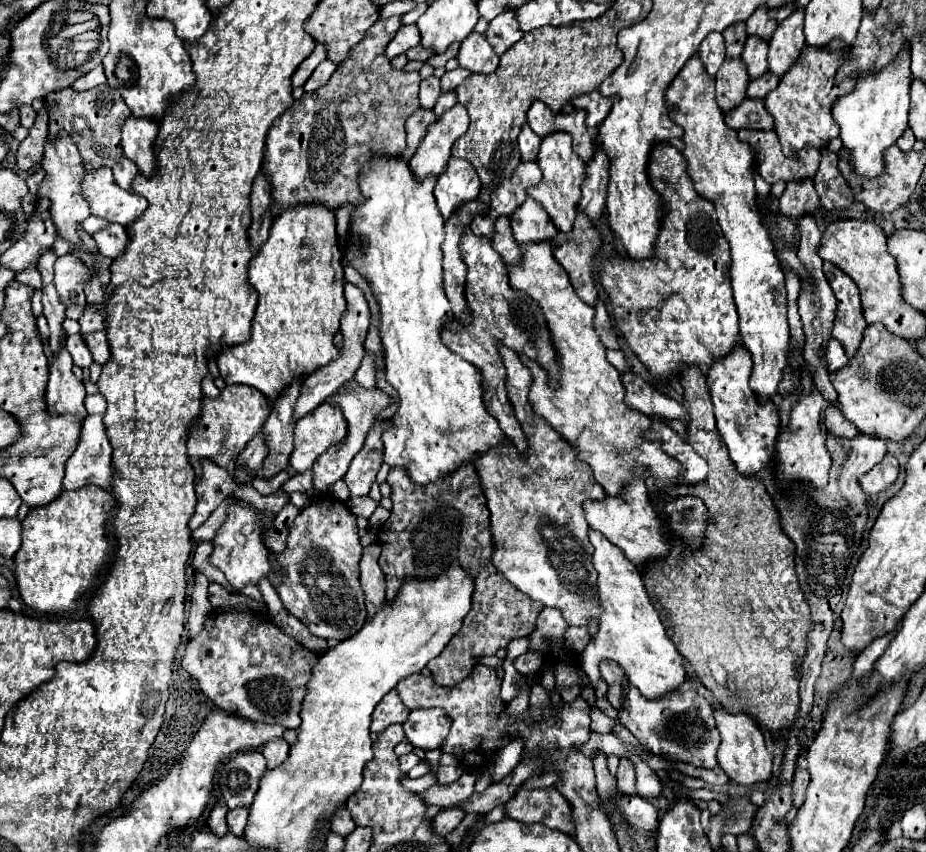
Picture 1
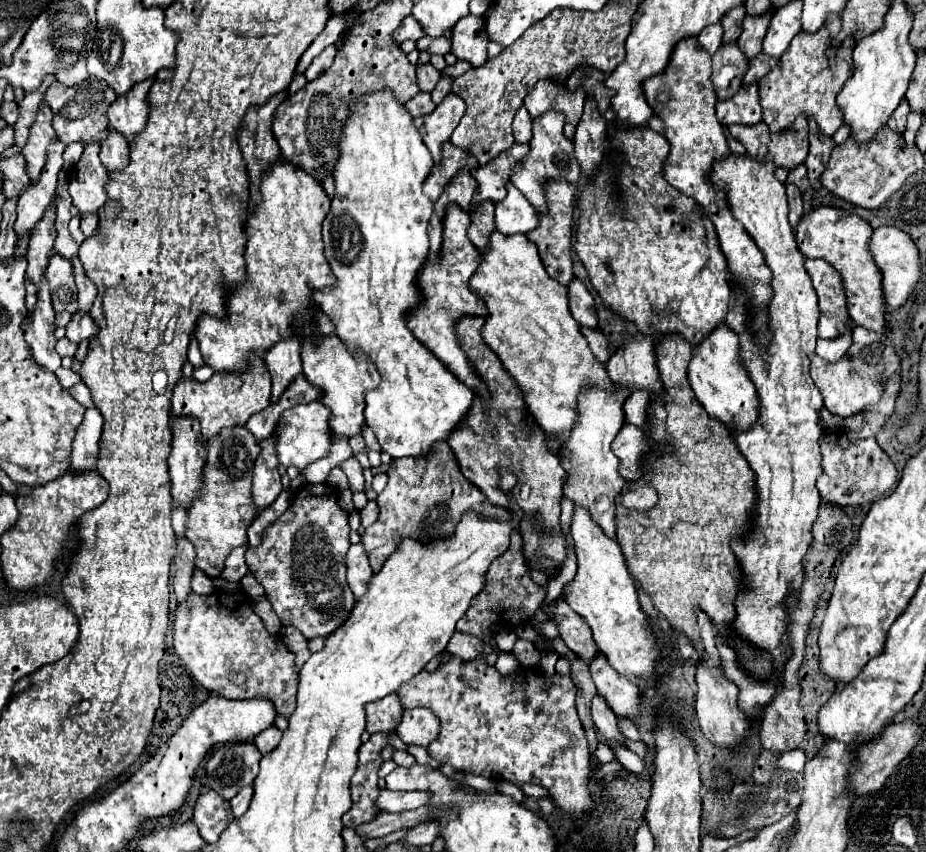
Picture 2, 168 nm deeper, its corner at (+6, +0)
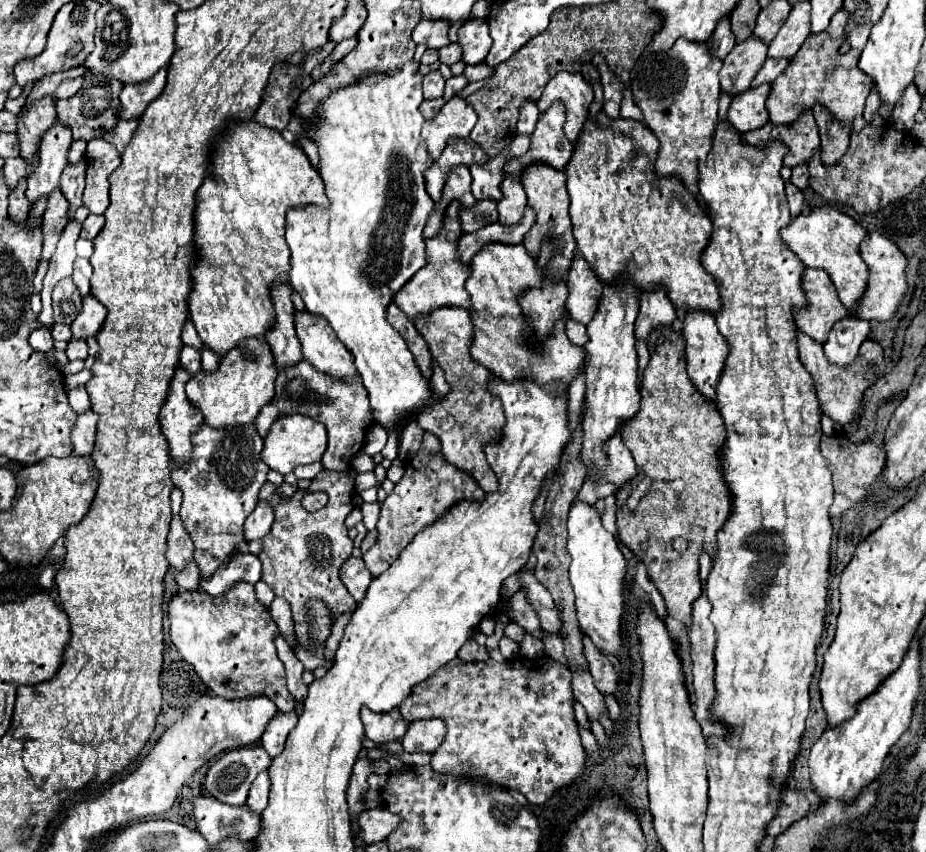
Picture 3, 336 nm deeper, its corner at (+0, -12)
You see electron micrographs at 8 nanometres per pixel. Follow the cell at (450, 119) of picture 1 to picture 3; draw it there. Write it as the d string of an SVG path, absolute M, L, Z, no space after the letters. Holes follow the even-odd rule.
M453 96L433 120L427 120L423 124L421 134L427 142L431 158L437 160L437 156L441 156L449 140L469 136L475 122L477 122L475 110L461 96Z

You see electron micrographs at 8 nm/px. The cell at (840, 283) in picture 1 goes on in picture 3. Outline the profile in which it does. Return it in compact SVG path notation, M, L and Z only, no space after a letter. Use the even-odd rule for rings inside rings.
M805 268L803 288L807 296L807 306L797 310L797 326L807 336L823 344L833 324L849 316L849 312L839 302L837 290L833 288L829 274L825 274L823 270Z

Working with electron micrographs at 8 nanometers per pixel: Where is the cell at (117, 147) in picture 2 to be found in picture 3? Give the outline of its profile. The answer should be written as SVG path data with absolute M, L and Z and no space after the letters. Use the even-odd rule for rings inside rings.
M119 120L119 122L117 122L117 126L115 126L113 130L109 130L103 138L105 138L105 140L109 140L111 144L115 144L117 152L119 152L119 154L123 154L123 152L125 152L125 148L127 148L127 144L129 144L129 140L133 138L135 128L137 128L137 120L131 120L131 122Z

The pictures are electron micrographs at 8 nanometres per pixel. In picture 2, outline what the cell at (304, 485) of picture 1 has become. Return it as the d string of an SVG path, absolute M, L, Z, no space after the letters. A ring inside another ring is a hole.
M245 426L223 428L217 436L207 440L207 460L201 474L201 498L191 502L187 508L185 536L195 546L195 566L209 578L217 578L221 574L231 548L247 546L247 528L255 518L251 504L251 476L257 456L259 442Z

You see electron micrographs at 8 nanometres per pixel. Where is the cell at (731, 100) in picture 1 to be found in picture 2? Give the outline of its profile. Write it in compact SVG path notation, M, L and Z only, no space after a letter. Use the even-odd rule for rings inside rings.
M737 42L721 44L721 48L713 54L713 76L711 76L719 100L731 98L741 88L747 66L749 60L739 50Z

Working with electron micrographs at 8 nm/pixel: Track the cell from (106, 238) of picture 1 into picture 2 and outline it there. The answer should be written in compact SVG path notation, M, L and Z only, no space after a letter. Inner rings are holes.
M83 214L81 216L81 230L85 236L93 236L97 232L97 216L95 214Z

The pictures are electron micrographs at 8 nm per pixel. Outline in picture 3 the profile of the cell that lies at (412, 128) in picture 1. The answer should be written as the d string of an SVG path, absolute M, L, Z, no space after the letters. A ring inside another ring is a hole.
M437 98L437 100L423 100L423 104L421 104L421 114L423 114L423 118L425 118L425 120L435 118L443 104L445 104L443 98Z

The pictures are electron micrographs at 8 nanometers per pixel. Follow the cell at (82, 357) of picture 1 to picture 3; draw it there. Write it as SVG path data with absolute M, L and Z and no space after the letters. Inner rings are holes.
M69 340L65 354L69 360L85 360L87 358L87 342L85 340Z

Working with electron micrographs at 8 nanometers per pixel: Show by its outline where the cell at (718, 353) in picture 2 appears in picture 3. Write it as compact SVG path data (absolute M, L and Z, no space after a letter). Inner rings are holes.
M687 312L683 320L683 338L687 342L685 356L687 356L687 374L691 382L699 388L701 396L707 400L715 400L715 388L721 380L721 372L725 366L725 360L729 356L729 344L721 336L715 316L709 312Z

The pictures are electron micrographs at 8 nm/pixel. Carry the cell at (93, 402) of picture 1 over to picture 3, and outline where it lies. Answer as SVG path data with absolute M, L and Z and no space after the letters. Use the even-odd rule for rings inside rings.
M83 386L81 388L75 388L75 390L69 390L67 396L69 396L69 404L71 404L71 408L75 412L87 412L87 410L91 410L89 396L87 396L87 392L85 392Z

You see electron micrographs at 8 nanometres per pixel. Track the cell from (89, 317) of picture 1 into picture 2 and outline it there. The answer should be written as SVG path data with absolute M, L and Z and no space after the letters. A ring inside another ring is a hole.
M77 256L71 258L71 264L73 264L73 276L75 276L75 284L79 288L79 312L89 312L95 296L97 296L97 288L95 284L85 276L83 272L83 266L81 266L81 260Z

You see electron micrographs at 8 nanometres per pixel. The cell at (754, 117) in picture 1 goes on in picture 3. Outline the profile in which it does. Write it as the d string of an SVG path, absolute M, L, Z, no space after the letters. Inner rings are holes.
M761 84L731 100L729 122L737 132L743 134L749 130L757 130L769 122L769 114L765 108L765 98L769 96L769 90L769 84Z

